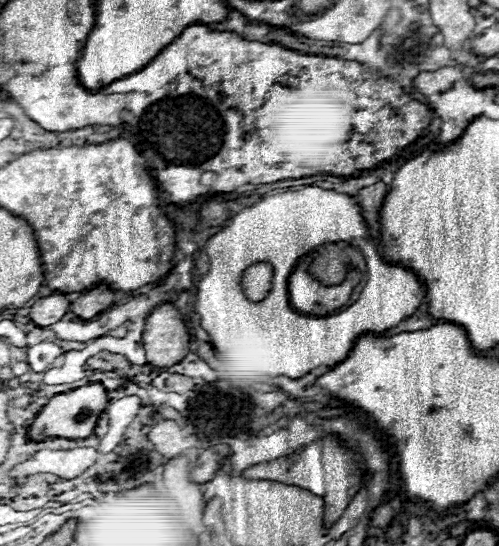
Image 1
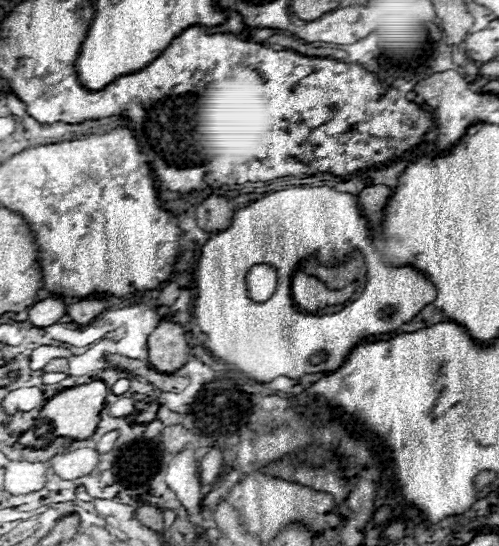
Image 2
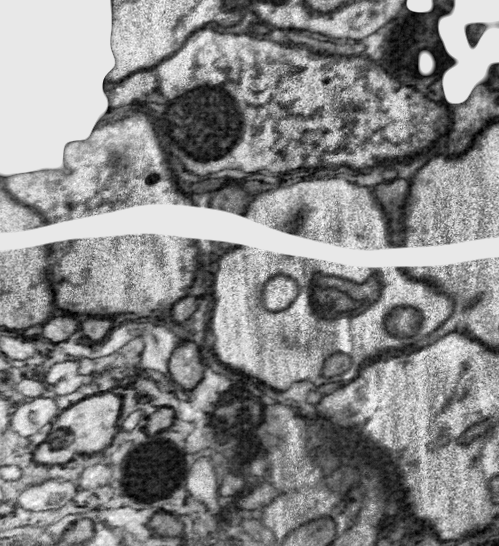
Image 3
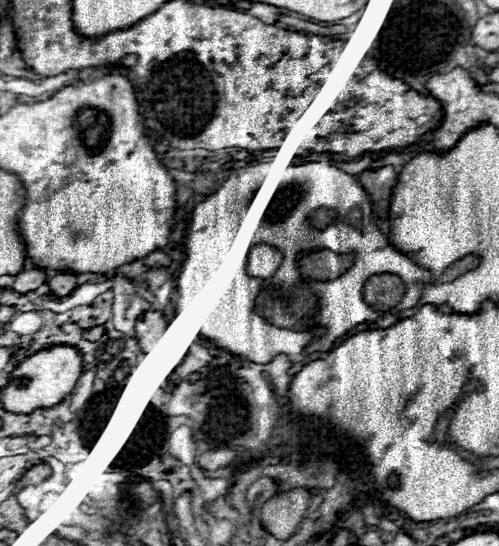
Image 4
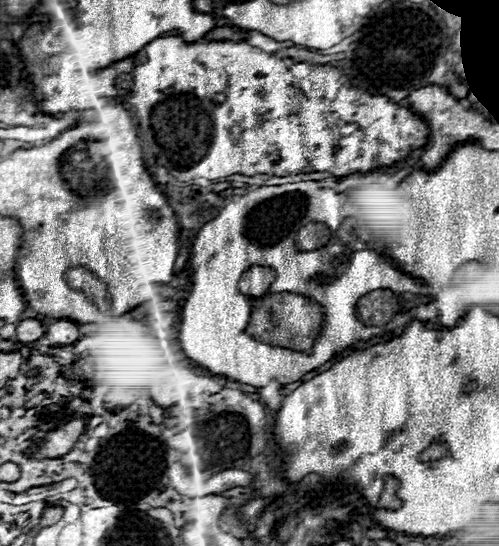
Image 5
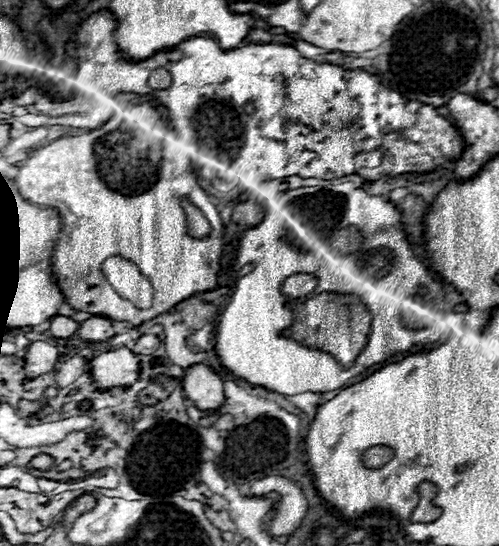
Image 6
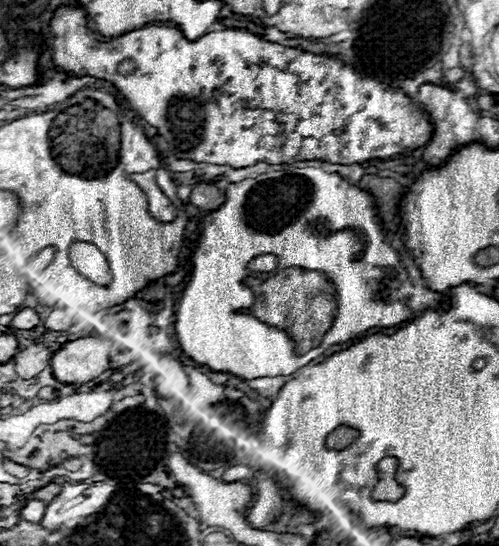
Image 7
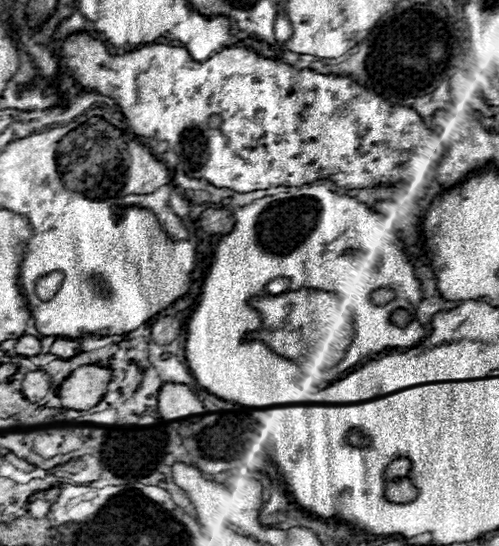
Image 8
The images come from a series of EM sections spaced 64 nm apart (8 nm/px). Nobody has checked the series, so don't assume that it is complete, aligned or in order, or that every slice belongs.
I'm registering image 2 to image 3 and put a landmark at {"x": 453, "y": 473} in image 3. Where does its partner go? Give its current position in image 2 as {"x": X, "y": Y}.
{"x": 437, "y": 463}

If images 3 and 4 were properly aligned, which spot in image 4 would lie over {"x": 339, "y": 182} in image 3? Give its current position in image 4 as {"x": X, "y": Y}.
{"x": 324, "y": 169}

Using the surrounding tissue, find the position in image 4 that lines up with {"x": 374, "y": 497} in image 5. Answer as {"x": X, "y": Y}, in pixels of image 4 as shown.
{"x": 377, "y": 483}

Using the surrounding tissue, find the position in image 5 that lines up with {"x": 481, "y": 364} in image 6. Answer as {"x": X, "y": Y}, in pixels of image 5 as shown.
{"x": 442, "y": 355}

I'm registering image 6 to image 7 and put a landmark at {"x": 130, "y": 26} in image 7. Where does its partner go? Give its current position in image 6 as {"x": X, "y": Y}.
{"x": 165, "y": 39}

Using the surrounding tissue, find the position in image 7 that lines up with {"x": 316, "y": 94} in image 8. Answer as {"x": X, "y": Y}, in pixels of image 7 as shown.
{"x": 308, "y": 74}

